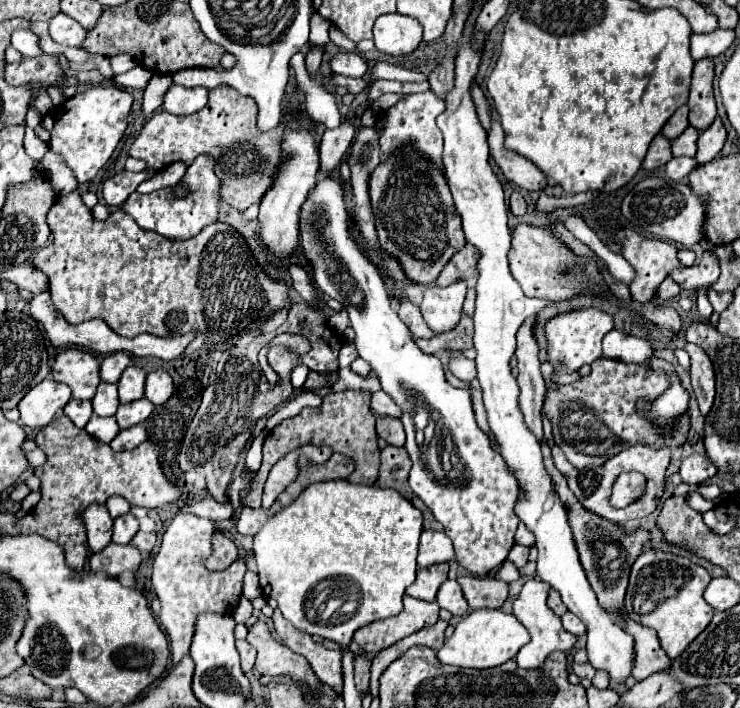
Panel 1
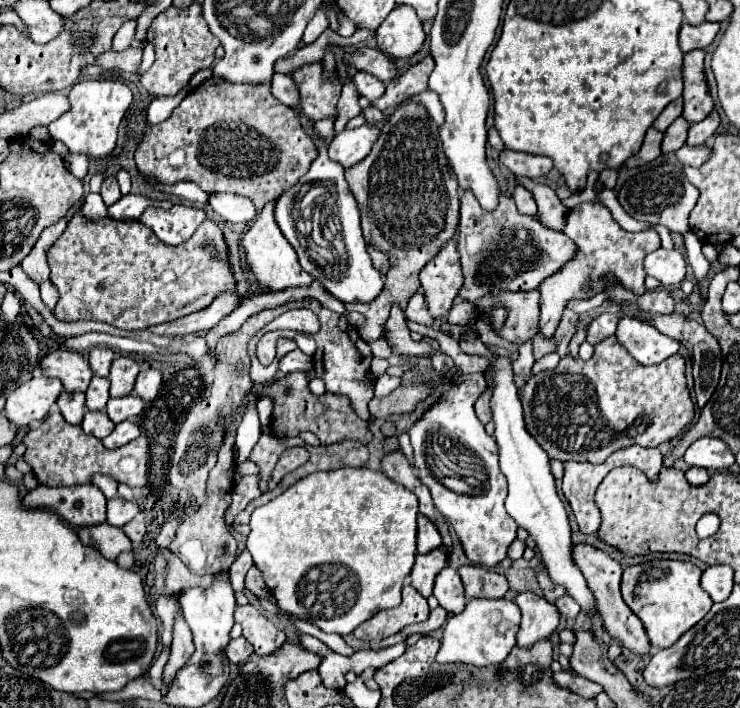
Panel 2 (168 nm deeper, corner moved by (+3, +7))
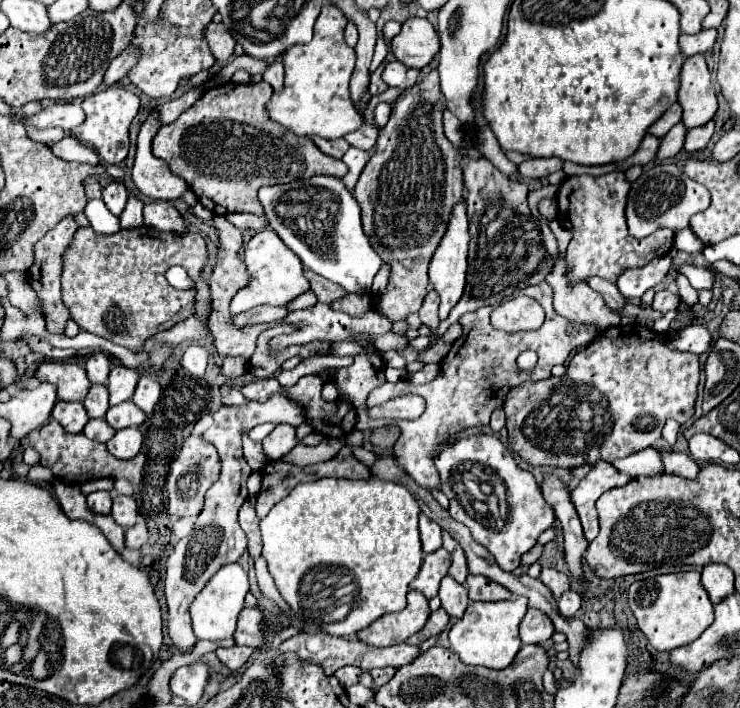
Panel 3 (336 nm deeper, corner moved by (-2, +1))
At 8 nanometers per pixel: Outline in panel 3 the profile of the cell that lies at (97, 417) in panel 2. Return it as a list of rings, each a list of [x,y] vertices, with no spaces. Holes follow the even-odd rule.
[[[101,417],[101,419],[89,419],[89,423],[85,425],[83,429],[83,435],[93,439],[93,441],[99,441],[99,443],[107,443],[115,431],[109,427],[109,423]]]

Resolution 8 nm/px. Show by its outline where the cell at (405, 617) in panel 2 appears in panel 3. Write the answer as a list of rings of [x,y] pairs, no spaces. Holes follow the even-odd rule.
[[[409,591],[407,593],[407,607],[399,613],[387,613],[379,617],[369,627],[361,629],[357,637],[363,643],[373,647],[391,647],[395,643],[403,643],[407,637],[423,629],[429,619],[429,603],[423,593]]]

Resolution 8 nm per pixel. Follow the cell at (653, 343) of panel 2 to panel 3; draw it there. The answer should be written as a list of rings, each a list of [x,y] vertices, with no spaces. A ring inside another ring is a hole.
[[[689,325],[683,331],[675,333],[675,337],[671,339],[671,347],[679,347],[679,351],[689,351],[695,355],[707,353],[711,349],[711,343],[713,337],[709,329],[701,325]]]

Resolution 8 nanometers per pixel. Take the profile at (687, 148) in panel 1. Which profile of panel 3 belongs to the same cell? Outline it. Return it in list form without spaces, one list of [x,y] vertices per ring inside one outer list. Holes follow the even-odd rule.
[[[677,123],[677,125],[661,139],[661,145],[659,145],[659,151],[657,151],[657,159],[663,161],[663,159],[675,157],[675,155],[683,149],[685,133],[687,133],[685,125],[683,125],[683,123]]]

